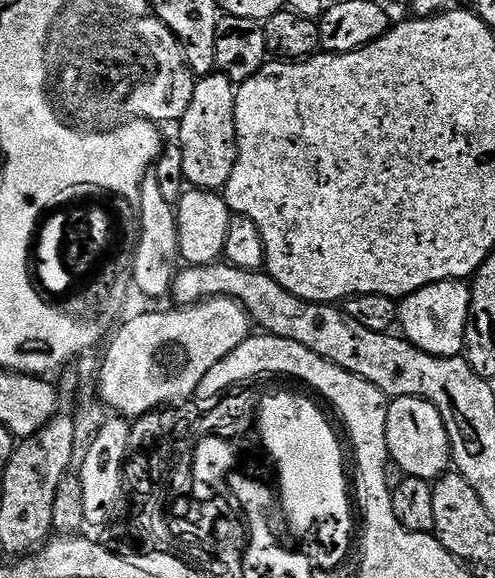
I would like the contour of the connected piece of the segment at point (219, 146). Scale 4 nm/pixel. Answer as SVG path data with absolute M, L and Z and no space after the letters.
M213 73L197 78L194 97L190 109L178 120L180 136L178 142L182 149L182 169L185 180L193 188L201 191L219 192L230 181L236 164L236 104L237 84L230 77Z

